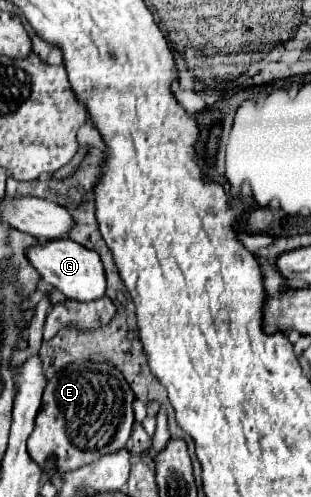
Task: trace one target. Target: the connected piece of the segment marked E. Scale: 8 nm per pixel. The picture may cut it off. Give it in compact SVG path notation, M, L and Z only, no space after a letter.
M78 360L56 372L42 394L42 406L28 438L28 452L42 466L54 454L60 472L70 472L126 446L134 424L134 392L122 372L106 360Z

